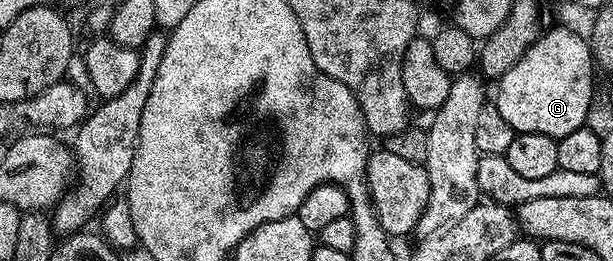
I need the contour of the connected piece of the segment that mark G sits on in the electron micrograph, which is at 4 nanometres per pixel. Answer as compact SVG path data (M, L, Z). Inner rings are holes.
M559 27L541 32L536 42L528 48L506 71L506 75L498 78L500 85L496 89L494 104L498 111L502 111L502 119L510 123L510 127L517 133L537 133L538 135L550 135L557 139L570 135L570 131L578 131L585 128L588 117L588 108L592 105L592 69L594 70L594 54L591 44L585 38L574 35L574 31L566 31Z

